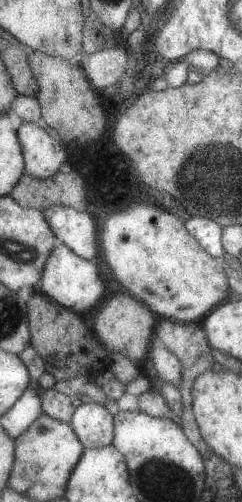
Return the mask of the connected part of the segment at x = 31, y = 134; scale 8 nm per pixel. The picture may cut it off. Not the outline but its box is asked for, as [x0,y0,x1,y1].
[17,121,68,179]

